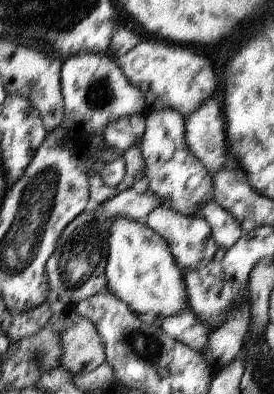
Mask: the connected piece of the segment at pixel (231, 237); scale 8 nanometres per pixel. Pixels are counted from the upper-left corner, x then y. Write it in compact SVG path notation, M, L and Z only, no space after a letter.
M214 200L212 202L202 202L196 216L209 221L217 247L223 248L225 251L230 250L243 235L240 222L234 218L231 212L220 208Z

